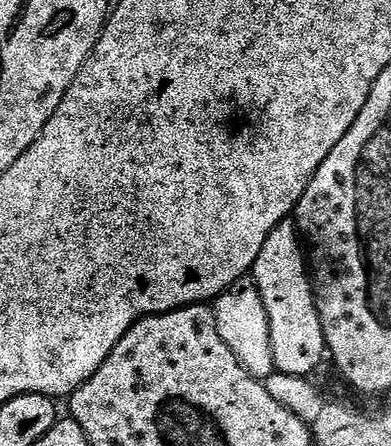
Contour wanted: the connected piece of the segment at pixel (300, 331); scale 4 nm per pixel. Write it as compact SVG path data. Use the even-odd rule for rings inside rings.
M294 218L282 219L277 229L273 229L269 237L265 237L265 245L261 245L261 253L257 253L253 278L269 317L269 337L273 345L275 370L290 375L314 376L319 362L328 354L327 342L315 304L309 259Z

